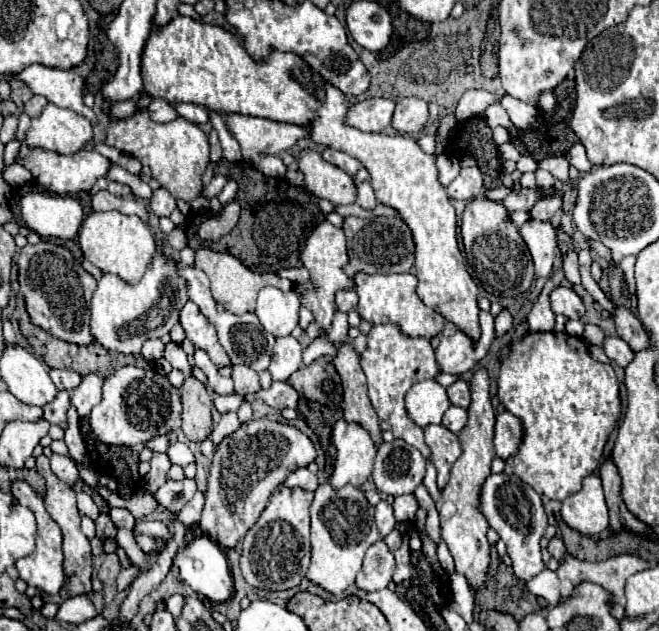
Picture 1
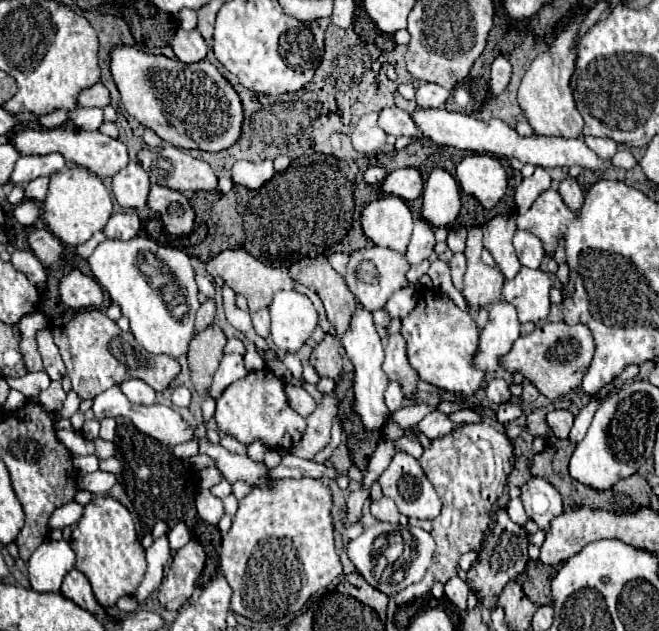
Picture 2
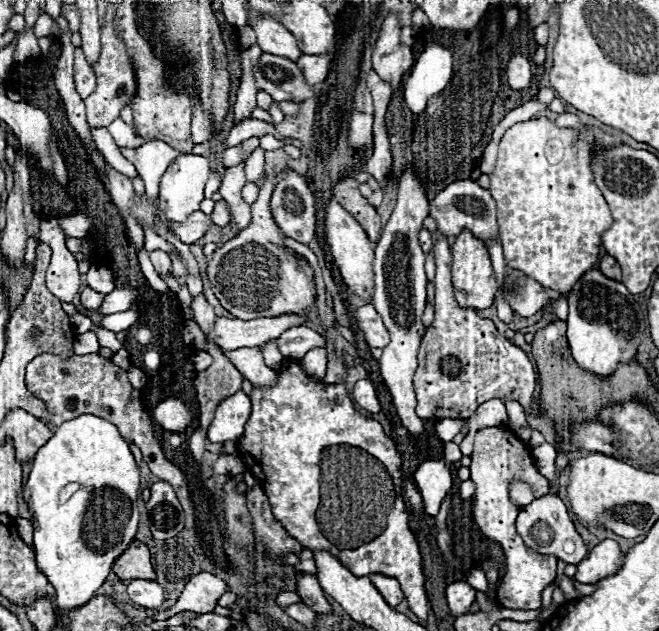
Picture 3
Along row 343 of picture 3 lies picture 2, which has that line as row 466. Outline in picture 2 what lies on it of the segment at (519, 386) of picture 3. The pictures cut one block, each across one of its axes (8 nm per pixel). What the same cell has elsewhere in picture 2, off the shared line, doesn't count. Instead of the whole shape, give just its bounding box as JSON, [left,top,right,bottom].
[396,424,514,604]

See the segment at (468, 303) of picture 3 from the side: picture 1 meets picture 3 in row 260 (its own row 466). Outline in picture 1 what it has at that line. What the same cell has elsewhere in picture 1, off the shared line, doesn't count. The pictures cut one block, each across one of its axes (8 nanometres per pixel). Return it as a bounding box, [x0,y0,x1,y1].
[436,368,496,592]

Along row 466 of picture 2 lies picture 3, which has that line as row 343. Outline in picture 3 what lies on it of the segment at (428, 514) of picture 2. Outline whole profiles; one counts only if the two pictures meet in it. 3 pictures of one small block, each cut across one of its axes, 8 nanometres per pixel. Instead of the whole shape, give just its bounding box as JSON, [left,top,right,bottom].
[372,170,430,454]

